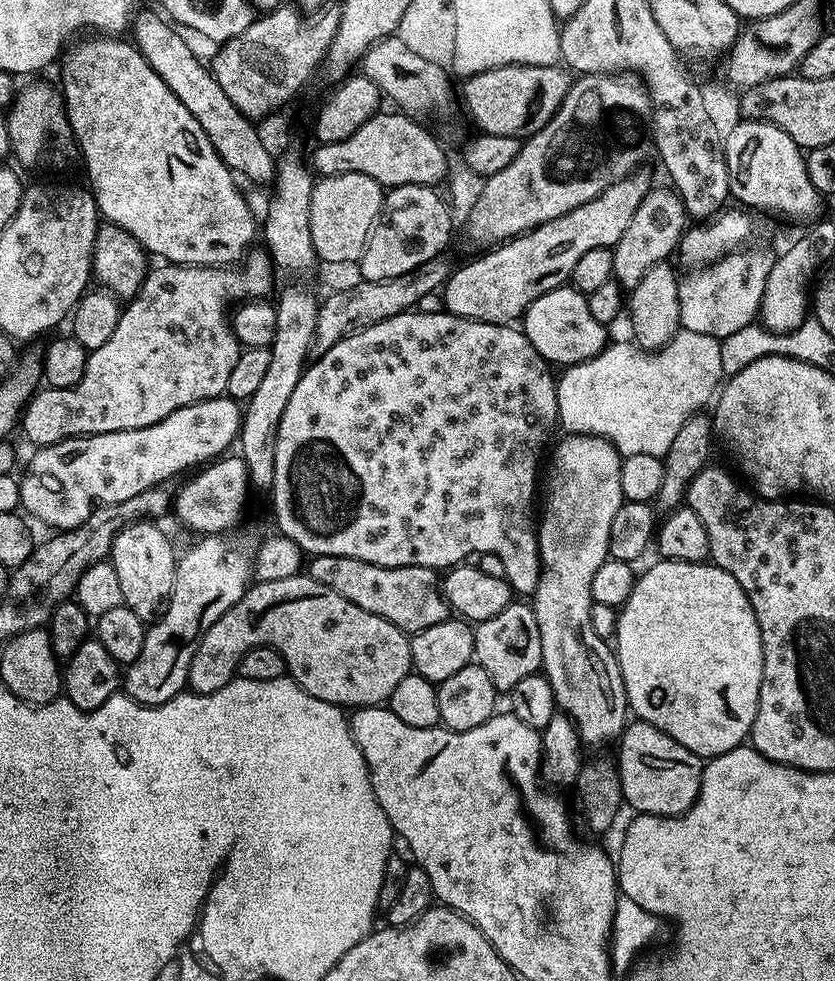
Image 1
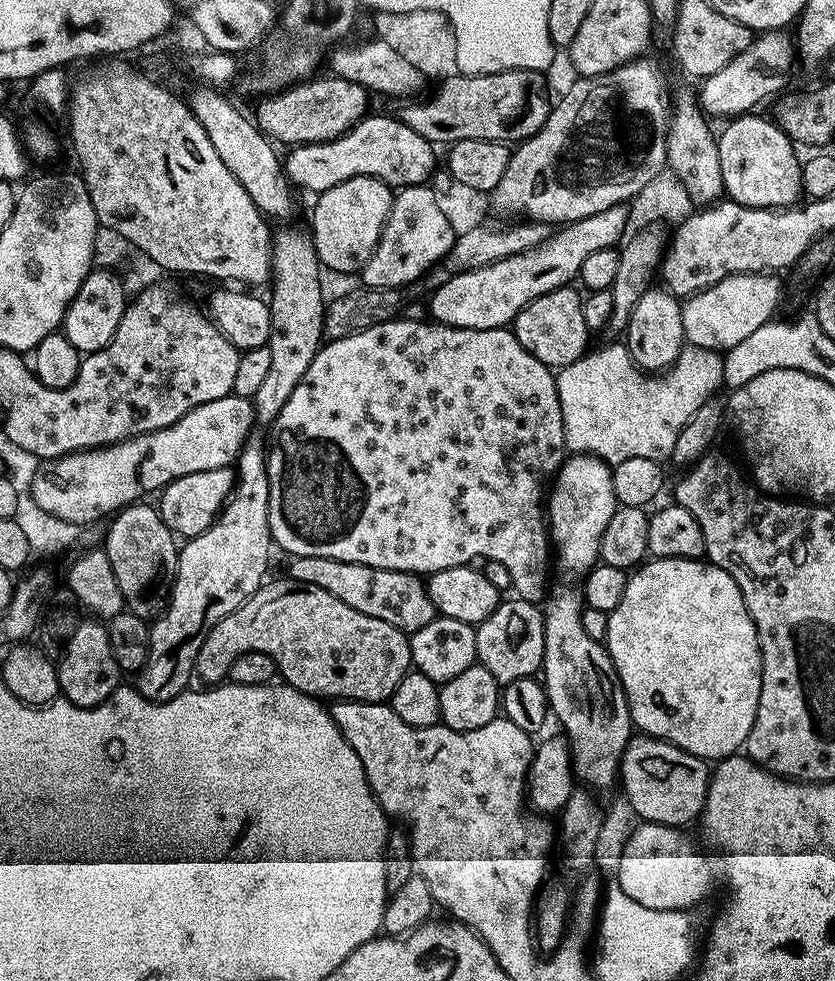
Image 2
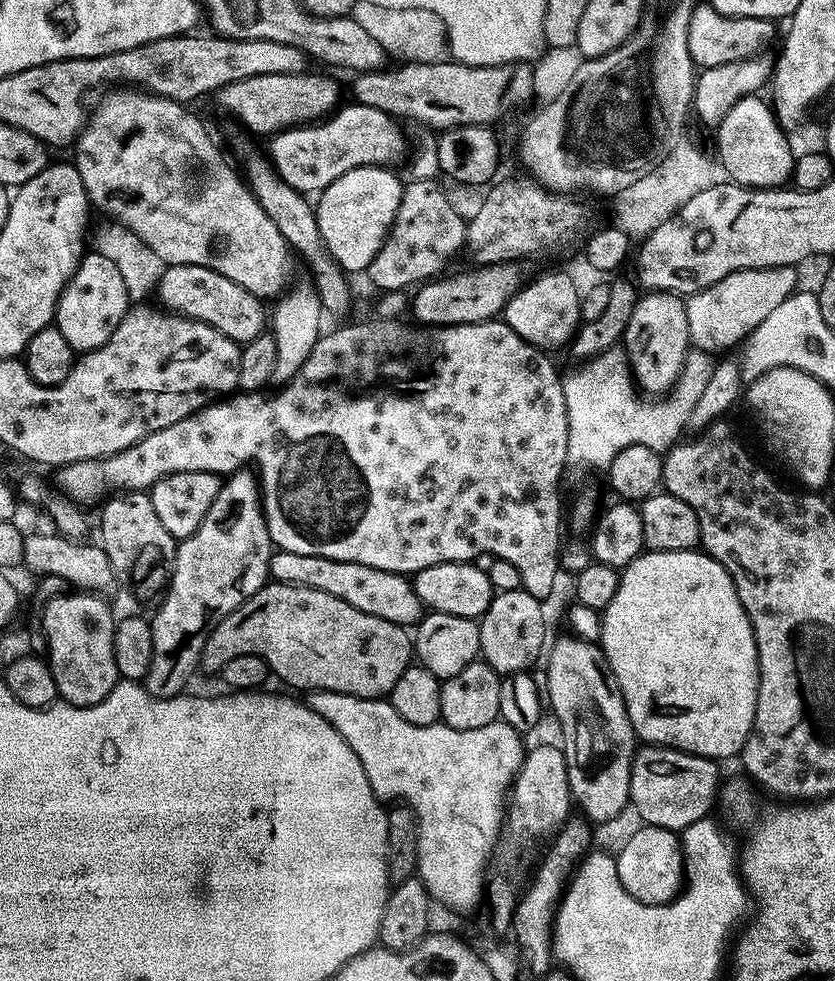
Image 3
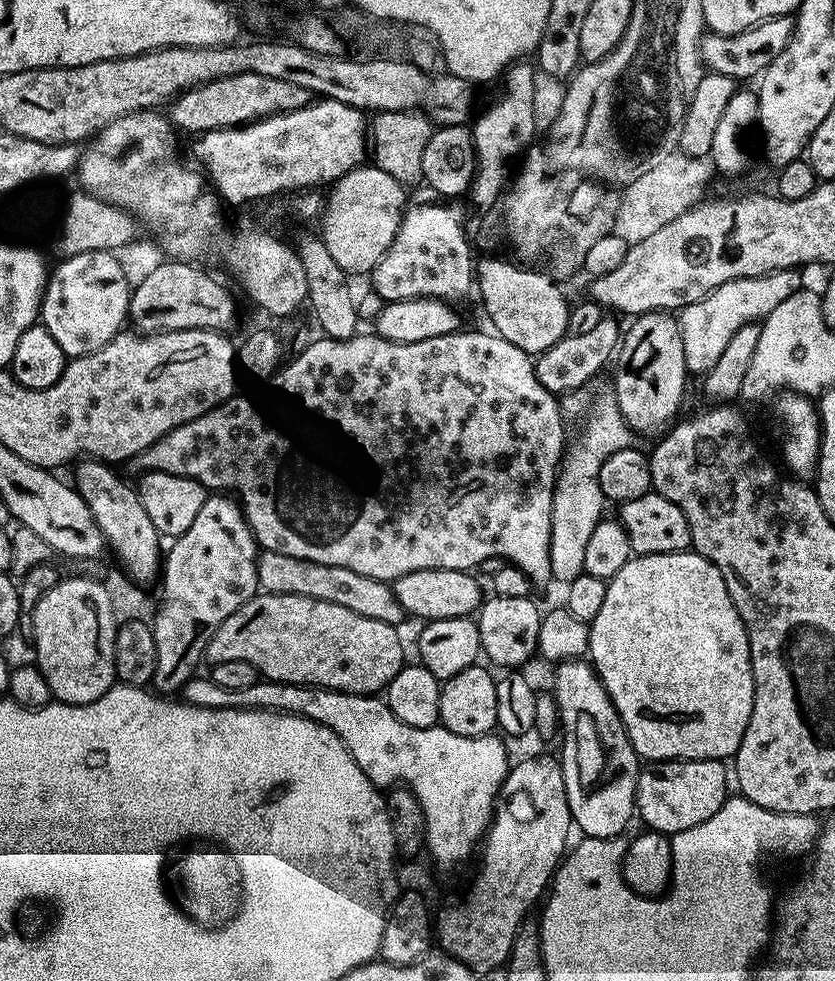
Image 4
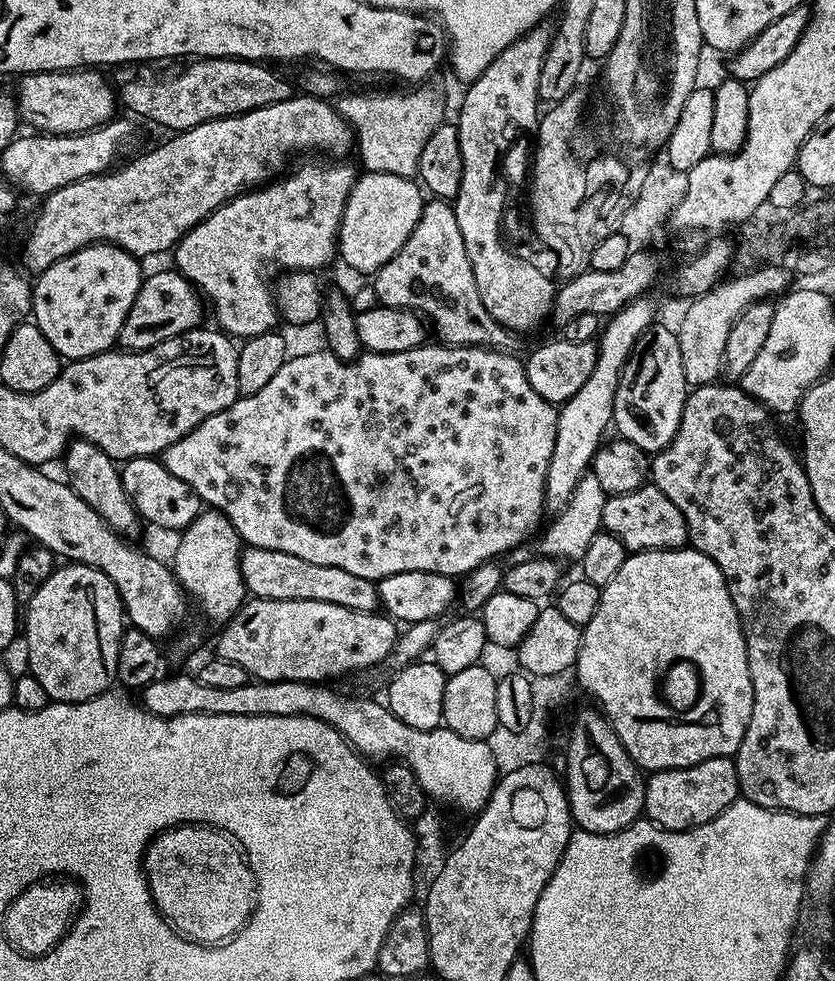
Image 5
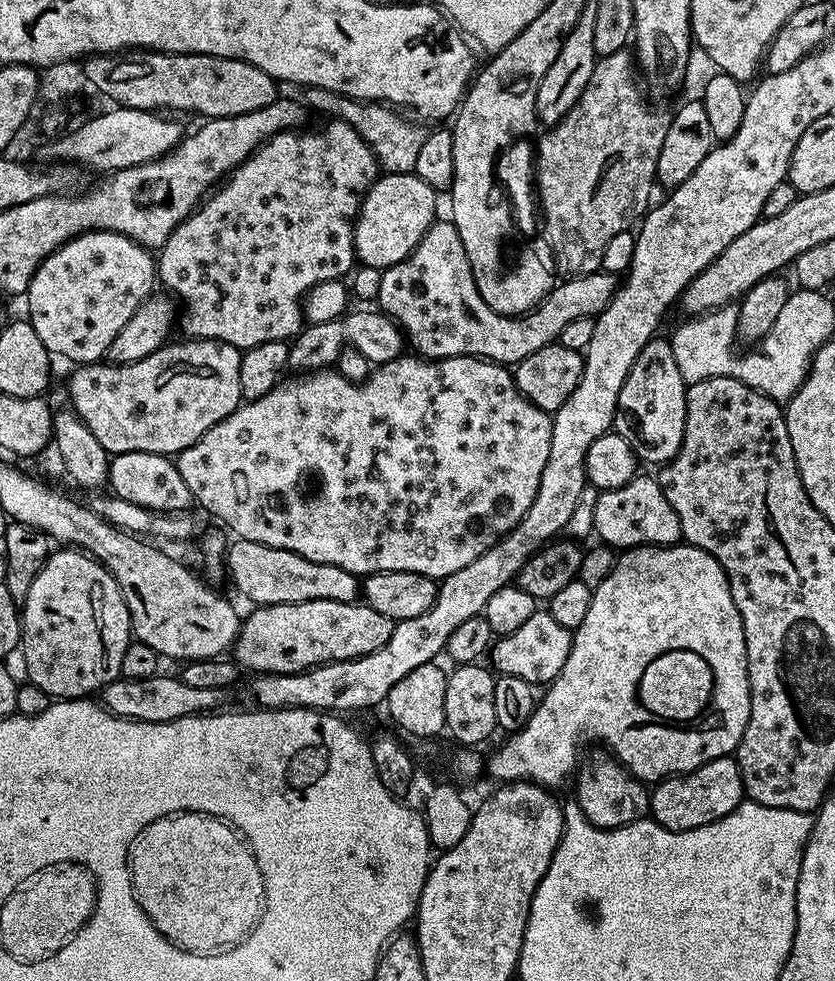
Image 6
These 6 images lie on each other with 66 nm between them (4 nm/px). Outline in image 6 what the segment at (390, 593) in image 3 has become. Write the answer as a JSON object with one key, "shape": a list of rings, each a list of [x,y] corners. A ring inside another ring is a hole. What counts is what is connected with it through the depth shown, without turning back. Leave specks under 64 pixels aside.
{"shape":[[[233,539],[226,548],[226,576],[232,579],[232,584],[253,605],[262,604],[293,604],[307,600],[329,600],[330,602],[357,603],[358,593],[362,584],[353,572],[342,570],[342,566],[330,566],[322,562],[310,562],[290,550],[282,550],[274,546],[266,546],[262,542]]]}

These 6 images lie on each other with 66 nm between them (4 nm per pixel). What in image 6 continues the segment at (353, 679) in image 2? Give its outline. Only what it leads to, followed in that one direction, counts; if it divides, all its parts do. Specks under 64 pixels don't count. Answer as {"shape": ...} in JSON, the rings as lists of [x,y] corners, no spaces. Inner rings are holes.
{"shape":[[[307,600],[293,604],[262,604],[251,609],[249,616],[243,617],[240,632],[236,635],[234,659],[241,669],[252,671],[252,674],[294,674],[307,672],[309,668],[317,668],[320,664],[333,664],[339,660],[362,658],[366,654],[374,654],[390,638],[394,621],[386,618],[386,614],[378,614],[368,604],[357,602],[330,602],[329,600]]]}

